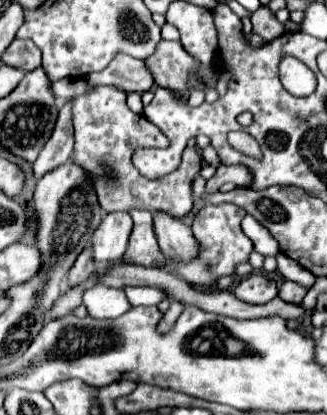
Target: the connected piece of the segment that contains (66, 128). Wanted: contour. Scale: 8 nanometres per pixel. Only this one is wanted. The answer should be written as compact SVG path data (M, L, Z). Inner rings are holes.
M64 104L64 108L58 114L56 128L42 148L38 160L34 162L34 176L40 178L52 168L64 164L64 160L70 160L70 154L74 152L74 126L72 126L72 104Z

